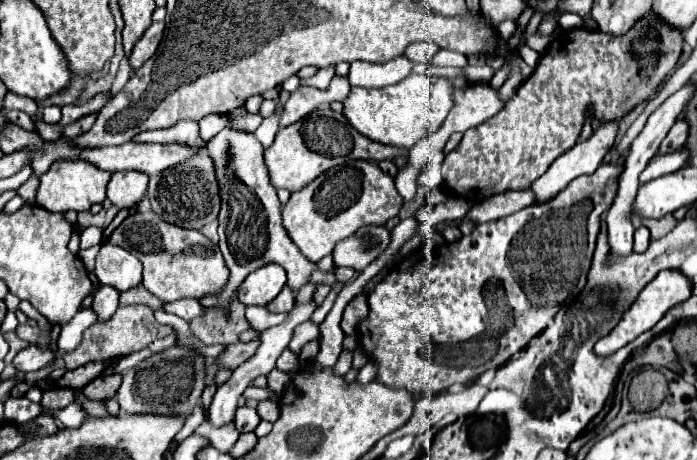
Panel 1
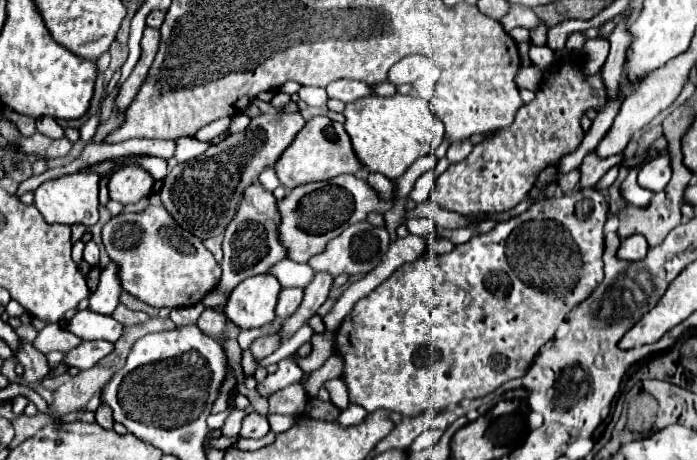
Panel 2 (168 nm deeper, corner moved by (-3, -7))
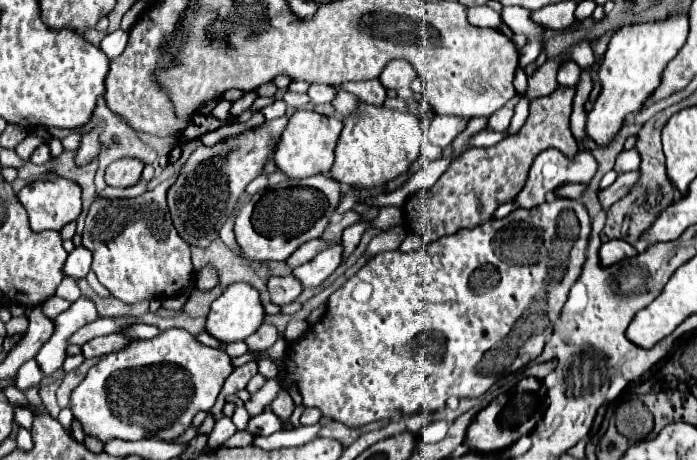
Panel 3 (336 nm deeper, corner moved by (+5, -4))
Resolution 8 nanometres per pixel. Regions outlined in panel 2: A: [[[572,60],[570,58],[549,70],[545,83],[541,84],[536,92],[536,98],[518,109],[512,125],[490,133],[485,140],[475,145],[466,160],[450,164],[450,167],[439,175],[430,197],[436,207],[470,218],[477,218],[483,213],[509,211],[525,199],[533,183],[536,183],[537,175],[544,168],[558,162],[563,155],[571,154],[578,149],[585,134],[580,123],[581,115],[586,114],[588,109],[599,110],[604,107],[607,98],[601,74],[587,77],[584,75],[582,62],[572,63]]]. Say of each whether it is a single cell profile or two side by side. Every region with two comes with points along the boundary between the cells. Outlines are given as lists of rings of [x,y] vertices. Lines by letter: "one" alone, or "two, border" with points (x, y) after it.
A: one

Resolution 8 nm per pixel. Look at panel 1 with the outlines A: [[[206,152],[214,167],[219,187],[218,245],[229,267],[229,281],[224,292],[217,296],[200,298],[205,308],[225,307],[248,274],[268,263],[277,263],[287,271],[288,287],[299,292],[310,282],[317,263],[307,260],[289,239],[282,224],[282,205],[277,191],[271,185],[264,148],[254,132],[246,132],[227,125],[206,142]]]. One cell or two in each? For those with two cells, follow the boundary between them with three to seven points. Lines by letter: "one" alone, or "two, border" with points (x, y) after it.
A: one

